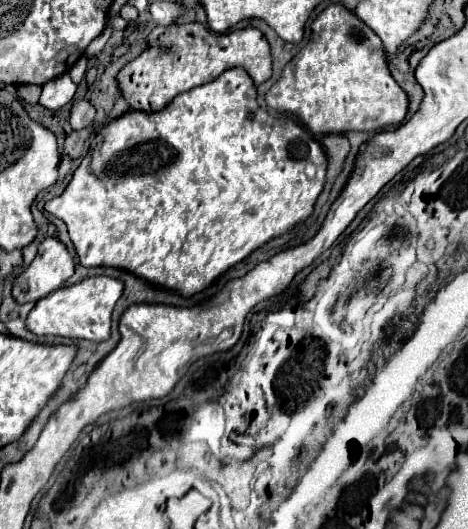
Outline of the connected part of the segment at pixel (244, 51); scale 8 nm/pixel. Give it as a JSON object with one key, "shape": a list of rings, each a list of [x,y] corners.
{"shape":[[[196,21],[172,23],[150,33],[148,49],[118,73],[118,85],[122,97],[130,103],[132,109],[158,111],[180,93],[210,83],[220,73],[232,67],[242,67],[244,71],[248,71],[256,85],[262,85],[272,77],[270,45],[260,29],[246,27],[226,35],[218,35],[210,33],[204,25]]]}

